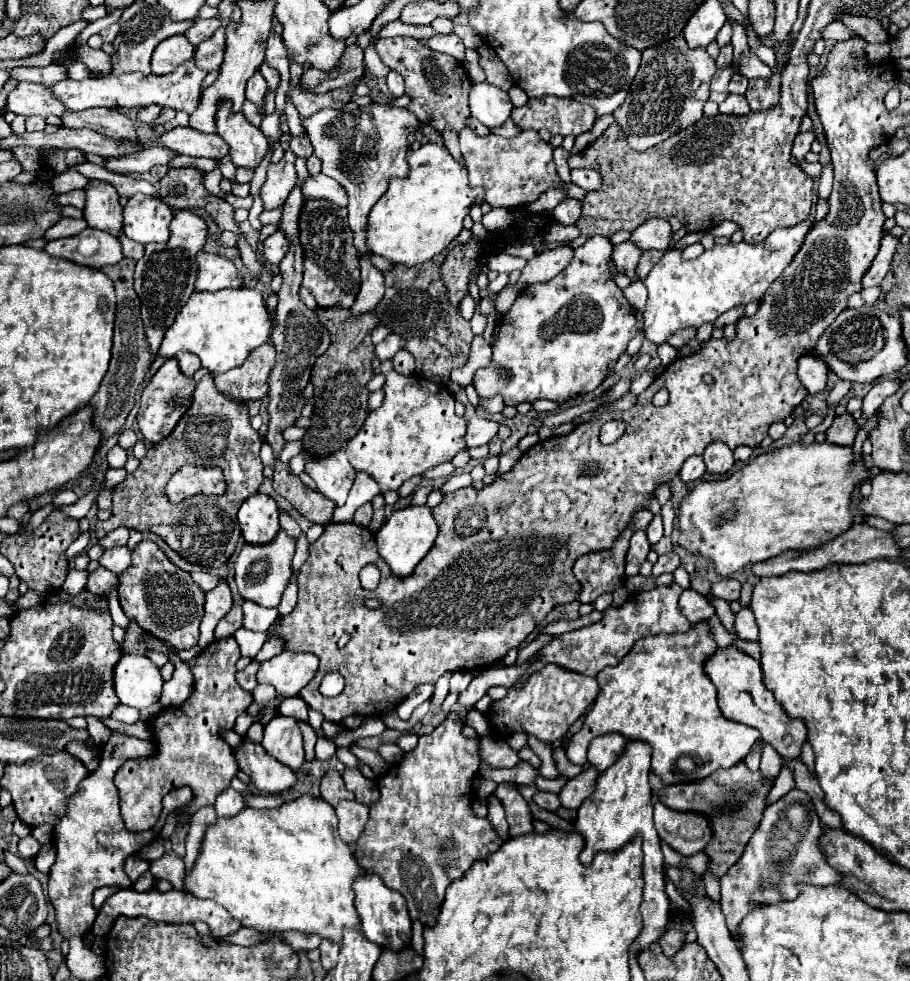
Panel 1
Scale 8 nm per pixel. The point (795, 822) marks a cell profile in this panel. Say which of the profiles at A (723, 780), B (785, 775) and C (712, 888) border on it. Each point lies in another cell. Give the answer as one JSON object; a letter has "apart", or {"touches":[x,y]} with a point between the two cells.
{"A":{"touches":[747,843]},"B":{"touches":[781,796]},"C":{"touches":[720,888]}}

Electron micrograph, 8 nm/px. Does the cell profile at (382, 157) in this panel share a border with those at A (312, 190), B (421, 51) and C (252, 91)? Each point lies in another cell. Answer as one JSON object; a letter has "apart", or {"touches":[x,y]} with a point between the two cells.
{"A":{"touches":[340,186]},"B":{"touches":[414,114]},"C":"apart"}

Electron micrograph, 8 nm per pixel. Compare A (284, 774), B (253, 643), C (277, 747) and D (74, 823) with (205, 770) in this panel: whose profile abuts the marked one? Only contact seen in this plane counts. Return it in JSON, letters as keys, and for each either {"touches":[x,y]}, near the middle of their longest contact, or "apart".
{"A":{"touches":[235,759]},"B":{"touches":[238,645]},"C":"apart","D":{"touches":[162,797]}}

